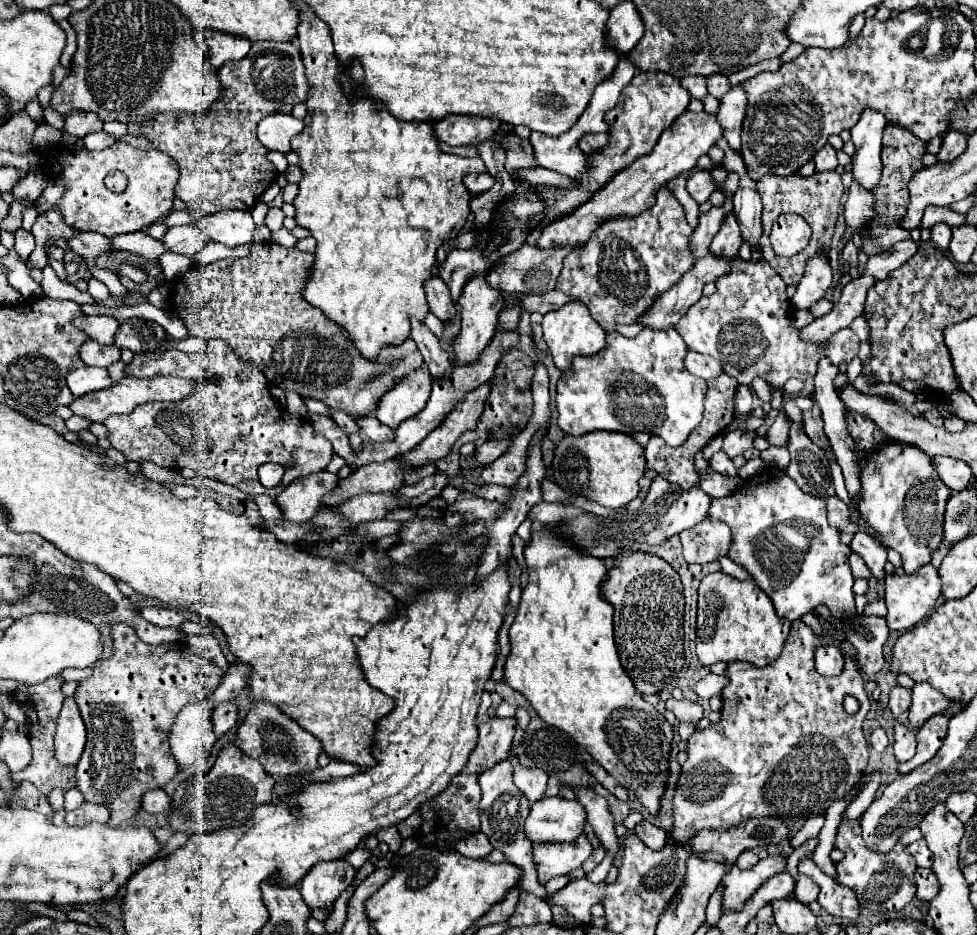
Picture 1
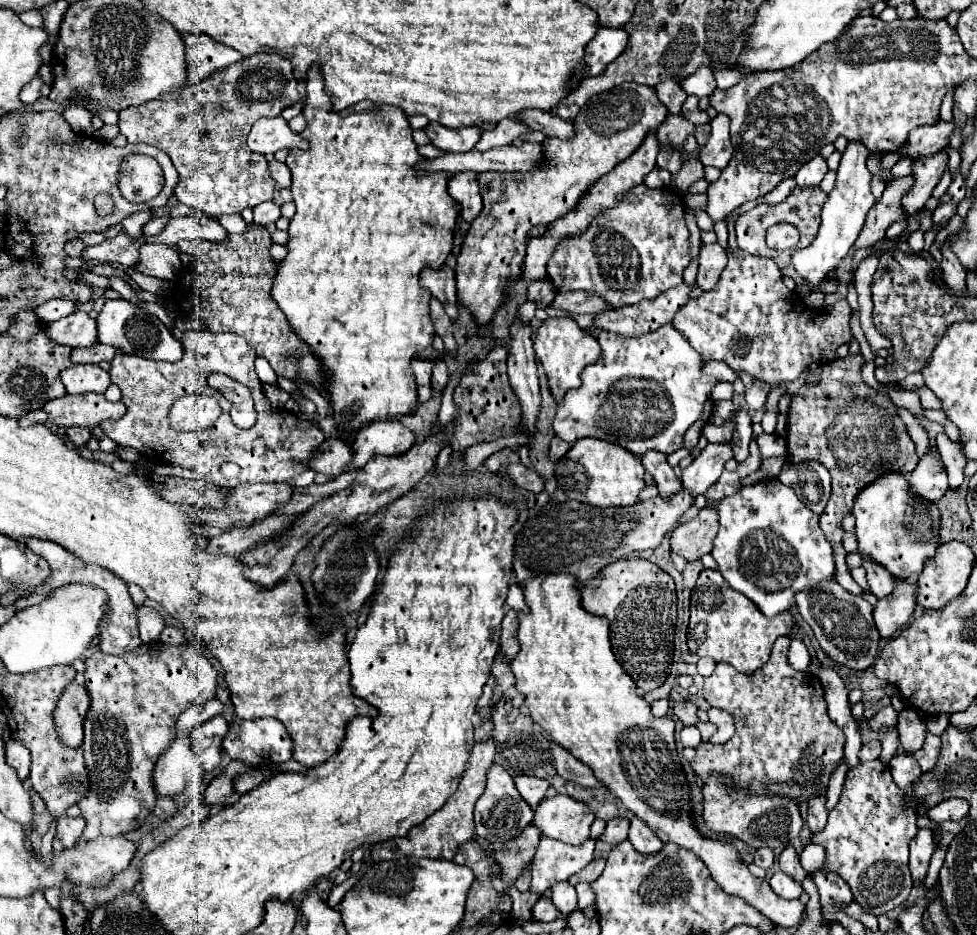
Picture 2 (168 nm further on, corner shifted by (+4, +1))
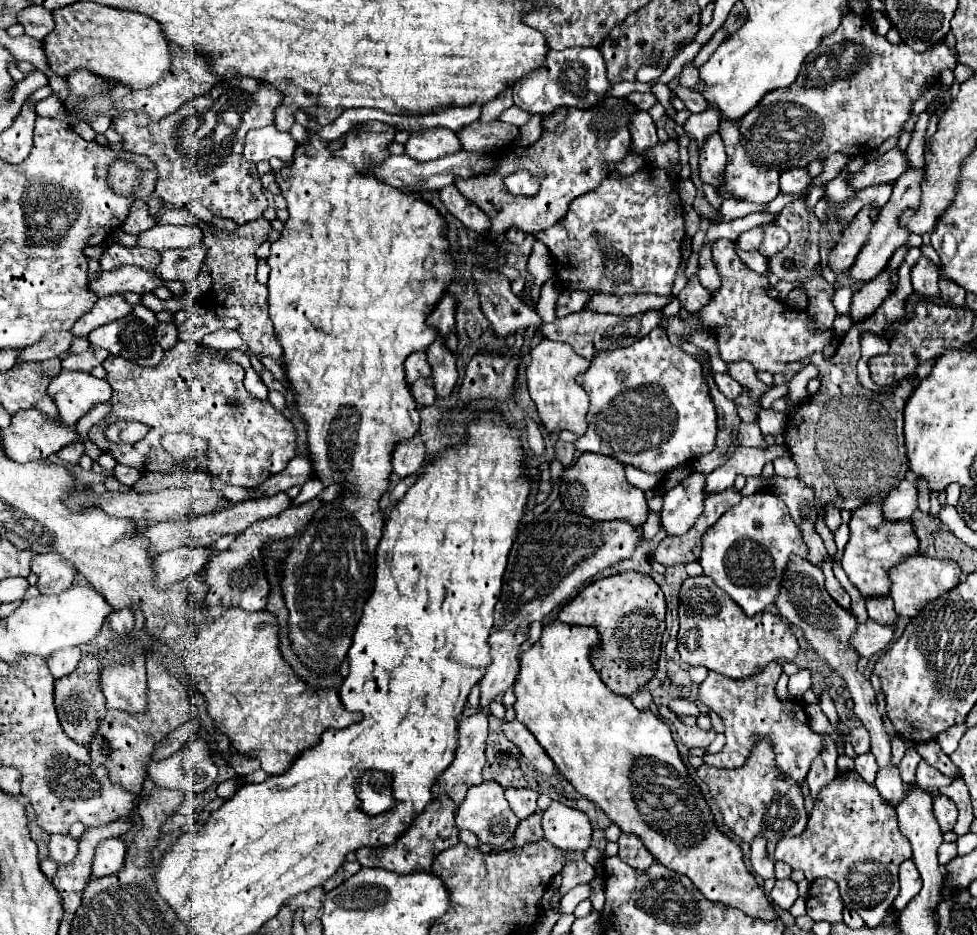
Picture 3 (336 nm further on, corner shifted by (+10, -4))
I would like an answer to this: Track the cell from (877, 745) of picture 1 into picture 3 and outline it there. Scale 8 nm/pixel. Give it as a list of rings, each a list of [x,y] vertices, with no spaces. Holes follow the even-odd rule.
[[[865,753],[865,755],[857,755],[855,757],[855,771],[869,783],[875,781],[877,775],[877,761],[873,759],[873,755]]]

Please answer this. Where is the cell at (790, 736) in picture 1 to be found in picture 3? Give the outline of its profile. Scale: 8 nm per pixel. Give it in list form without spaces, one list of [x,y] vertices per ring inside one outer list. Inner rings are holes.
[[[769,663],[765,671],[749,679],[729,679],[719,673],[709,673],[707,679],[699,685],[699,701],[715,711],[725,723],[725,747],[715,755],[703,755],[703,763],[711,767],[739,769],[747,763],[749,753],[757,739],[765,739],[775,745],[775,763],[777,769],[801,785],[809,773],[809,767],[817,755],[823,751],[823,737],[809,729],[809,717],[801,701],[781,701],[777,697],[775,685],[781,675],[779,663]]]

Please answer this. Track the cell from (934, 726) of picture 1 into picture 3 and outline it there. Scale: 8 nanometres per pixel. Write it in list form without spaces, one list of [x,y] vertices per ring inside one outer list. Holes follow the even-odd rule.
[[[925,761],[919,763],[917,767],[917,785],[927,791],[937,791],[939,787],[949,785],[953,779],[947,779],[943,773],[939,773],[935,767],[927,765]]]

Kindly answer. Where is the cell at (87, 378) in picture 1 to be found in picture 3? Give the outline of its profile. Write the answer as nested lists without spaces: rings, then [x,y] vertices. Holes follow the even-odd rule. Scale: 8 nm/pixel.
[[[61,371],[49,383],[49,395],[55,399],[59,417],[73,425],[93,405],[111,397],[111,385],[85,371]]]

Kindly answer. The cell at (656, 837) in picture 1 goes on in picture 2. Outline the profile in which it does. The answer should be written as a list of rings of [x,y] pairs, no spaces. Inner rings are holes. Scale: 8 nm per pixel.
[[[639,818],[631,820],[629,842],[635,846],[639,854],[655,854],[663,848],[663,842],[657,838],[657,834]]]

